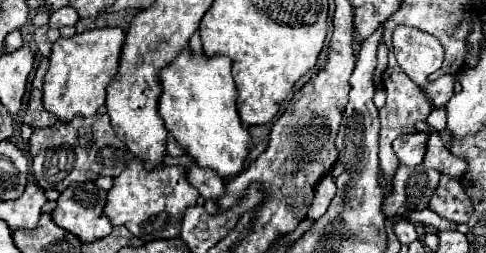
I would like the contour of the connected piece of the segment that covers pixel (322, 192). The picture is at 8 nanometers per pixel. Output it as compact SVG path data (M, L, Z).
M326 174L326 176L320 180L320 184L316 186L316 194L314 194L314 200L312 200L312 204L310 204L308 218L312 218L312 220L320 218L320 216L326 212L326 208L328 208L330 200L334 198L334 194L336 194L334 176L332 176L332 174Z

